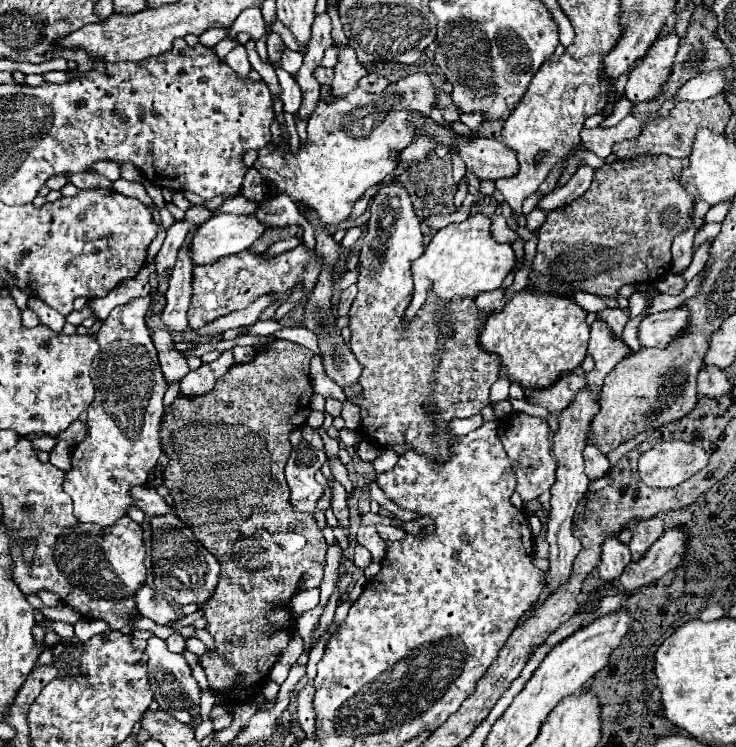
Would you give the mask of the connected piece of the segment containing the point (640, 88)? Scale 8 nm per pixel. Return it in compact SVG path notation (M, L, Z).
M670 30L660 36L640 58L640 64L630 72L624 96L632 102L652 100L660 94L660 86L670 74L674 54L678 50L678 34Z

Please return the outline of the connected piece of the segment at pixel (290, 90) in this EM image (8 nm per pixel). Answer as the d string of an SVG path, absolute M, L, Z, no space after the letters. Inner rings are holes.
M272 64L274 70L276 70L276 76L278 76L278 82L282 86L282 102L284 102L284 110L290 112L290 114L296 114L300 110L300 104L302 104L302 94L300 94L300 86L296 84L294 76L288 74L280 64Z

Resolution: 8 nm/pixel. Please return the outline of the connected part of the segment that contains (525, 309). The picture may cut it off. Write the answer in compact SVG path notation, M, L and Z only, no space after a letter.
M526 288L514 292L502 310L488 316L480 342L488 352L500 356L512 382L534 390L550 386L562 372L576 370L584 362L590 334L586 318L588 312L572 298Z

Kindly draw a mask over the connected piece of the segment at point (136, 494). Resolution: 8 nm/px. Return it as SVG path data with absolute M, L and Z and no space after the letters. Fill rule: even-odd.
M144 484L132 486L132 488L130 488L130 494L132 494L136 506L138 506L142 512L146 512L148 516L166 514L166 512L170 510L168 504L164 502L164 498L158 496L158 492L156 492L152 486L144 486Z

